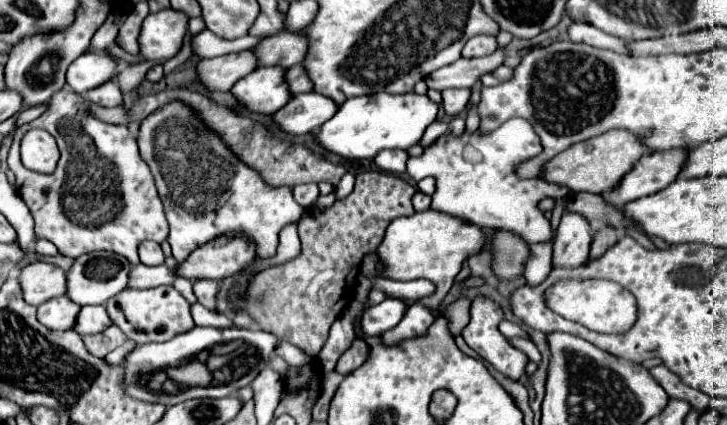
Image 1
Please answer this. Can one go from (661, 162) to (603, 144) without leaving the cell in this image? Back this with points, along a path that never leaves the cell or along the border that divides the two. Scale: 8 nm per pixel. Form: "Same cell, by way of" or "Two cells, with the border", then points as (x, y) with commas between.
Two cells, with the border (603, 196), (603, 194), (613, 191), (620, 184), (624, 175), (627, 175), (642, 157), (651, 152)

